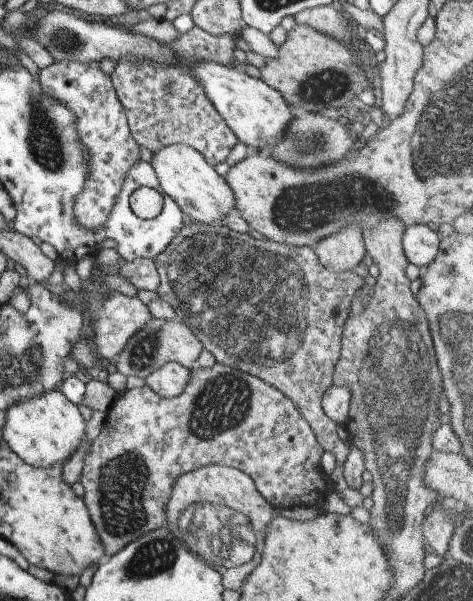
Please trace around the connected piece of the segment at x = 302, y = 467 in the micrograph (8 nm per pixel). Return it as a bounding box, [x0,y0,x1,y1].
[78,362,331,557]

